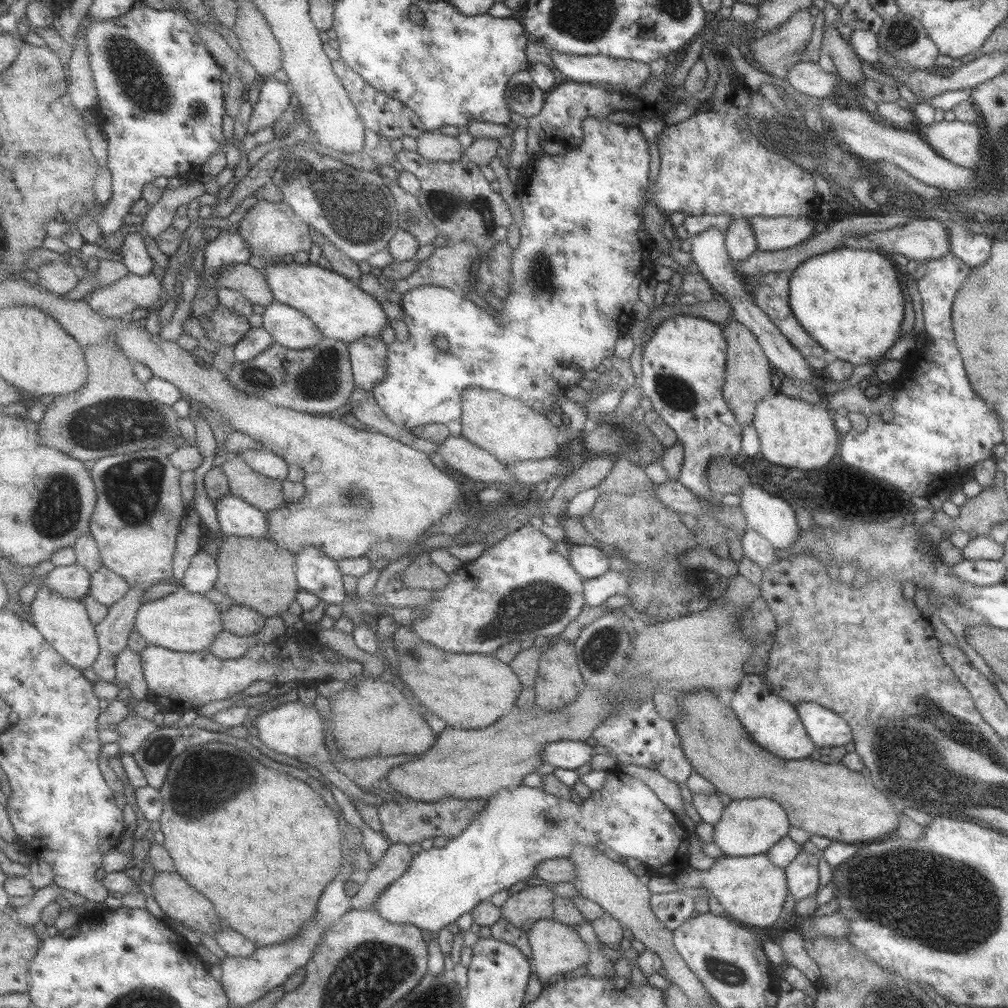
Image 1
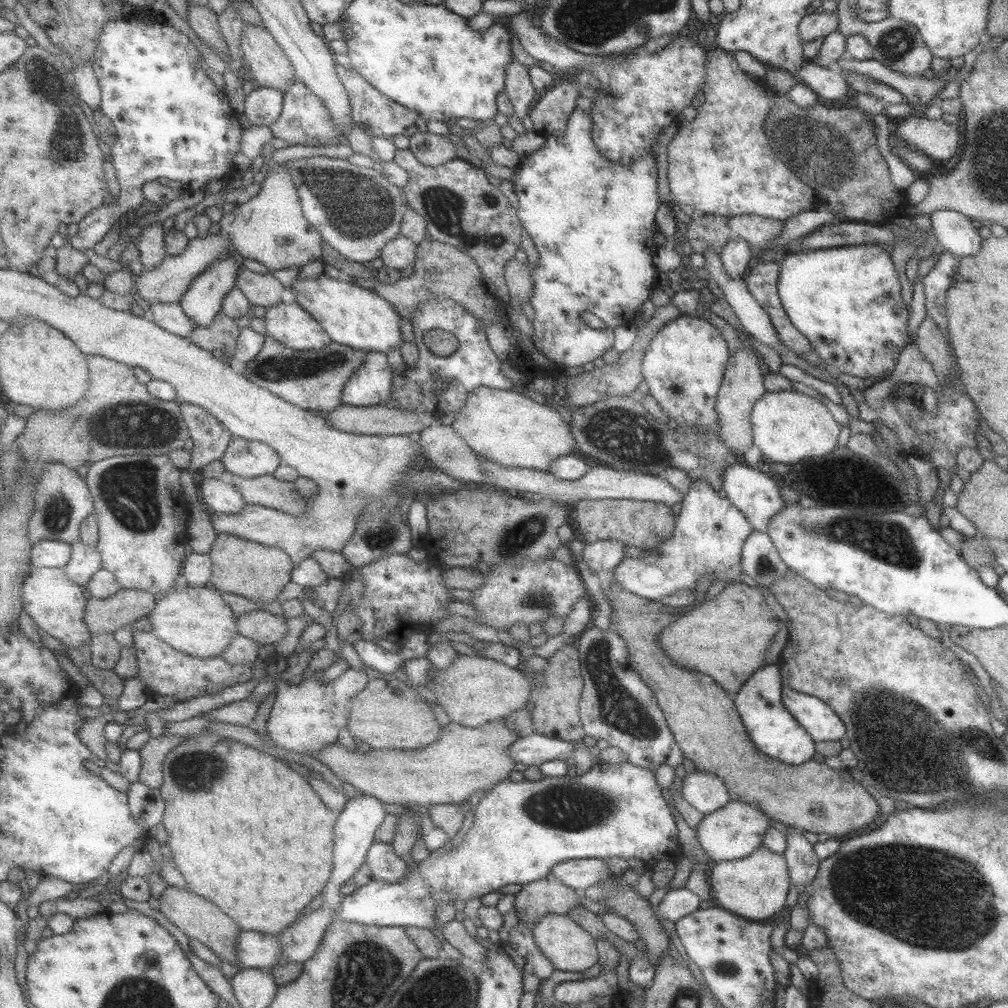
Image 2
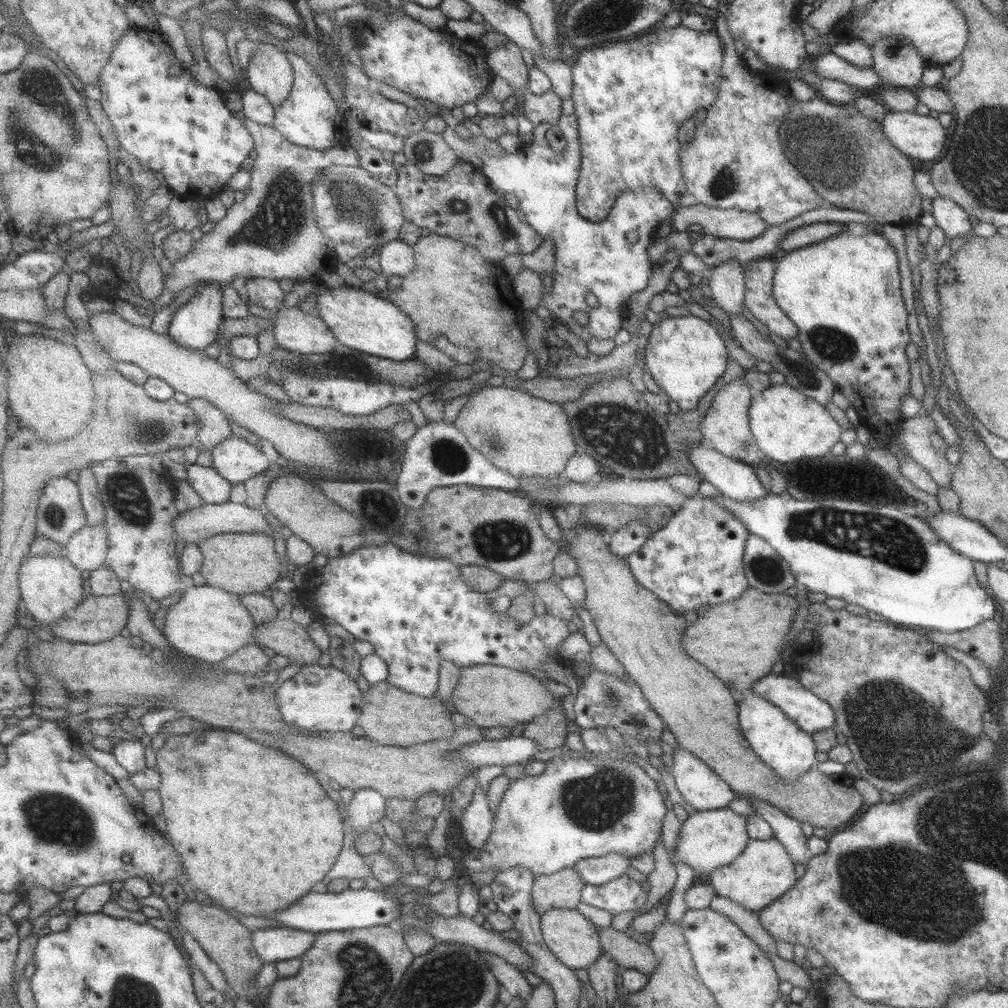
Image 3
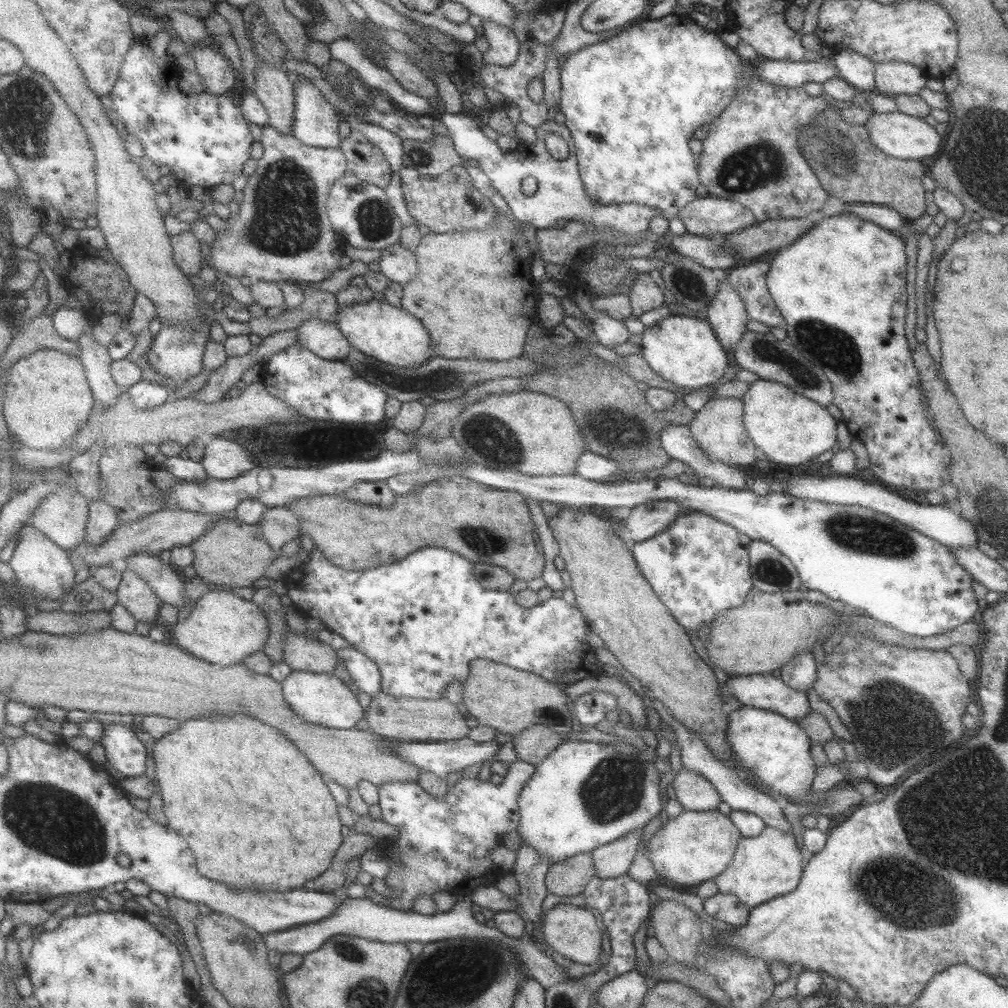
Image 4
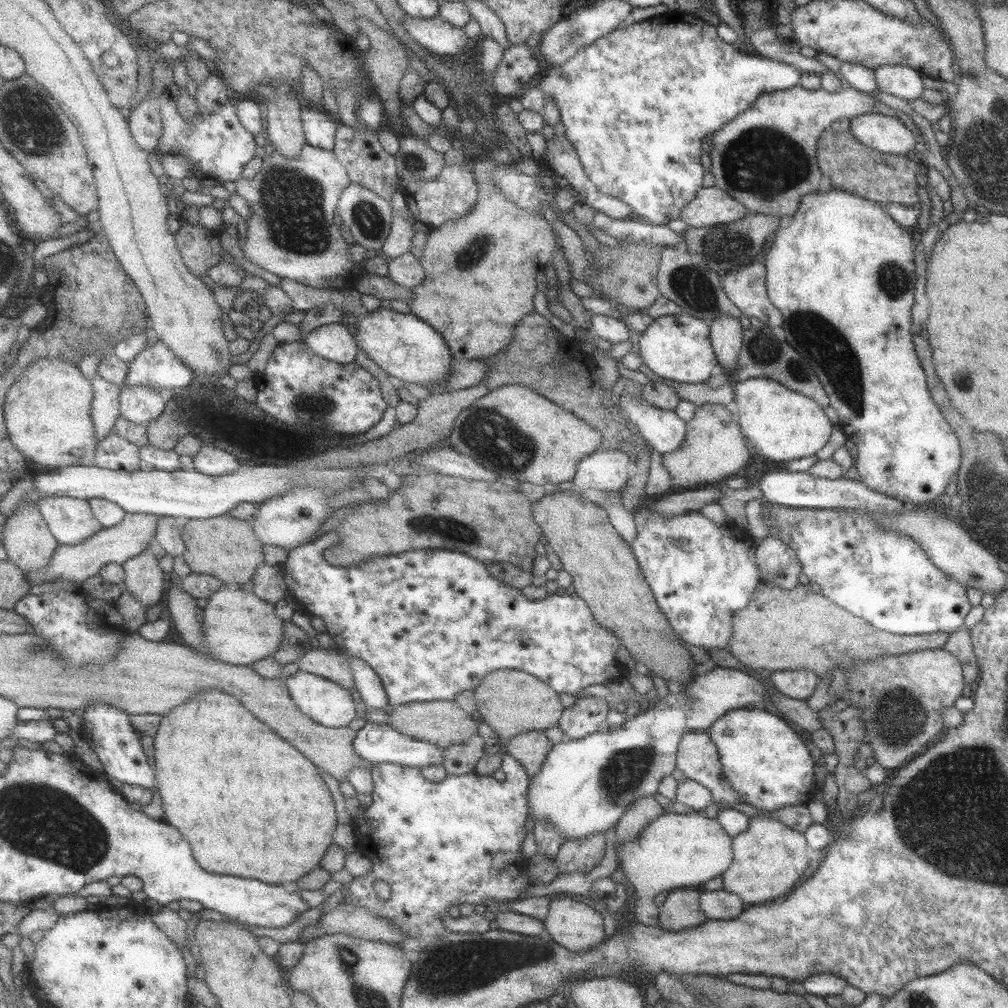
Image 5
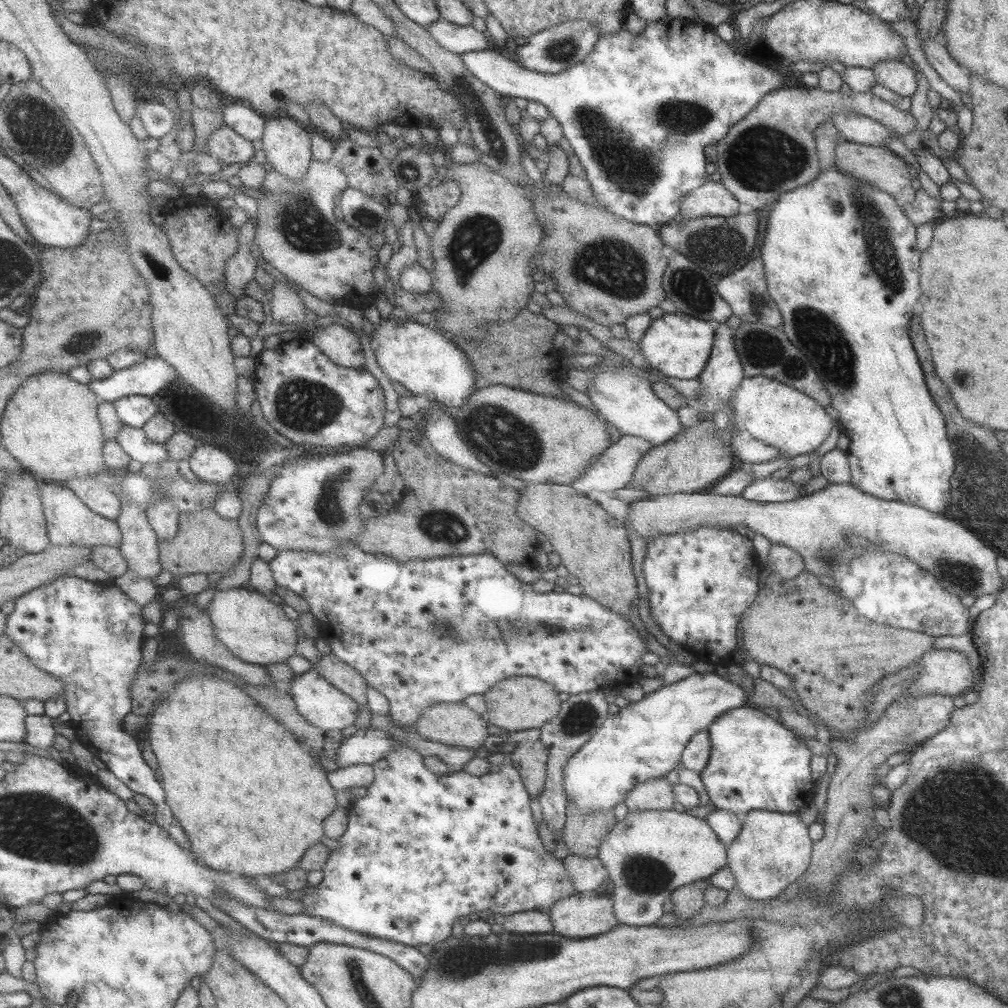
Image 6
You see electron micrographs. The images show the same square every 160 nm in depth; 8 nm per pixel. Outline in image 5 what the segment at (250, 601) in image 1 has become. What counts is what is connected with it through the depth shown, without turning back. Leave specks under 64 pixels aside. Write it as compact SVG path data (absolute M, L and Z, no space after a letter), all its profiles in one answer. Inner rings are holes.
M230 513L209 519L191 519L183 523L182 536L187 545L184 561L192 573L209 573L225 584L245 584L254 580L257 568L265 561L265 548L258 539L253 522L234 518Z

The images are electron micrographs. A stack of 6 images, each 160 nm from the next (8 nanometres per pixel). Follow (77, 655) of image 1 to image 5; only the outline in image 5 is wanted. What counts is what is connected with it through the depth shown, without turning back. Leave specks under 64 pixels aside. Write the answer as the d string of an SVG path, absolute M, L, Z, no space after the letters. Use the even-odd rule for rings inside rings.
M23 499L23 503L19 502L18 509L12 515L9 515L7 522L5 522L1 537L3 538L2 545L6 548L9 559L26 573L43 572L49 566L57 548L61 546L43 516L44 514L37 503L28 505Z

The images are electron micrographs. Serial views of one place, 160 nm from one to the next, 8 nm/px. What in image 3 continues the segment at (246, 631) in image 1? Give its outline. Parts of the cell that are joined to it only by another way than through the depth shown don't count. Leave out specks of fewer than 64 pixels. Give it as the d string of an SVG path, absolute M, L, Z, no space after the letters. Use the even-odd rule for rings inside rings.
M278 616L271 622L256 625L256 642L260 645L273 649L276 655L281 655L286 659L286 663L293 665L315 665L321 660L323 652L321 648L311 640L307 629L292 618L285 619Z

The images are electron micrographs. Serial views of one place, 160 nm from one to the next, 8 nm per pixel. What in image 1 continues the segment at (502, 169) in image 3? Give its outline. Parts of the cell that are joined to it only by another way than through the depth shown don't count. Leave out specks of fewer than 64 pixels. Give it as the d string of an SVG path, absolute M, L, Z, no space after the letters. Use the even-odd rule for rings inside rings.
M585 118L581 122L581 140L576 145L567 146L565 154L547 154L543 157L530 158L523 169L520 170L521 176L518 182L514 184L515 195L519 199L522 221L518 232L520 233L519 244L516 249L510 249L510 280L501 285L508 290L509 295L503 301L500 311L497 311L501 317L493 319L486 313L482 307L471 303L467 298L462 298L454 292L441 286L432 284L418 286L404 294L404 301L401 308L404 311L404 323L408 328L409 337L405 342L393 341L388 345L388 373L385 380L376 386L373 395L380 408L387 417L397 426L407 429L426 425L429 423L439 423L445 425L451 435L460 436L461 425L459 418L462 411L461 394L469 386L478 386L485 390L494 390L508 397L518 398L524 405L530 409L545 414L547 410L552 410L557 406L554 400L557 395L563 395L563 388L581 384L583 375L581 371L595 369L603 358L614 354L614 346L621 334L627 331L636 318L634 317L633 305L637 302L637 292L639 286L647 283L654 276L653 260L655 249L649 237L643 232L643 206L650 202L650 184L647 168L649 166L649 152L647 151L647 142L641 131L636 127L625 127L619 124L612 124L606 119ZM434 335L443 335L448 340L447 351L438 351L432 343ZM561 362L571 362L577 368L561 365Z

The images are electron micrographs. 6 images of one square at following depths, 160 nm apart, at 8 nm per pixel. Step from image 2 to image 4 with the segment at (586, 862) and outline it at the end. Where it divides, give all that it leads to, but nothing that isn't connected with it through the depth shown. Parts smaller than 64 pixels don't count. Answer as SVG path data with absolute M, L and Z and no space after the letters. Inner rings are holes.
M633 829L613 842L596 846L590 852L594 862L595 875L598 877L625 875L635 856L639 838L641 838L641 829Z

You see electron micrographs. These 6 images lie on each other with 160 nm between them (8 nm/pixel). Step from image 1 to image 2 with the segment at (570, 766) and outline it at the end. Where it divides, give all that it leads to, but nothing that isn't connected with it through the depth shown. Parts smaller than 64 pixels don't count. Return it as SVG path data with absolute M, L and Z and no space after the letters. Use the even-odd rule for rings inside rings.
M533 732L510 742L510 745L506 746L506 755L519 764L538 767L547 761L565 761L567 758L572 758L572 743L573 741L565 742Z

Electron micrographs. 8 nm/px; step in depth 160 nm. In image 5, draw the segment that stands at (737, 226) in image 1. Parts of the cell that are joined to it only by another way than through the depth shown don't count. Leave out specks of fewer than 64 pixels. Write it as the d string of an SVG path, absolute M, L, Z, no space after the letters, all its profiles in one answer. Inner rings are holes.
M728 314L718 316L709 322L709 340L713 349L715 360L724 374L733 372L737 357L742 347L741 326L737 318Z

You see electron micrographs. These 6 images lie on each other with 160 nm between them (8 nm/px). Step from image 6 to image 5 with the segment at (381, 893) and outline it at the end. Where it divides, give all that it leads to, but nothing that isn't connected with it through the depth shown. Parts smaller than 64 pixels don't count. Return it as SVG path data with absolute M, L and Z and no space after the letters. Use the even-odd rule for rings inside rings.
M502 753L502 763L500 766L504 772L505 779L496 780L492 775L478 775L475 772L464 773L458 776L448 774L439 782L431 782L421 774L421 768L418 766L405 766L397 763L384 762L375 765L372 770L374 776L374 793L373 801L369 807L364 807L364 813L362 816L365 818L361 822L354 824L354 829L359 837L358 846L360 851L364 851L364 855L367 856L372 862L371 872L364 876L354 877L350 883L344 884L348 893L344 896L343 900L338 904L343 906L347 902L350 902L353 906L362 906L375 914L378 914L381 918L386 918L390 924L394 924L398 930L402 930L409 938L417 938L422 943L426 943L433 938L437 938L446 932L446 928L442 923L442 916L447 913L447 909L450 906L459 907L461 904L473 904L478 910L483 909L483 904L486 900L498 900L499 902L516 901L522 898L526 898L528 894L528 886L532 884L532 880L528 875L529 864L525 862L525 859L520 855L521 843L526 835L525 820L527 820L527 789L529 778L525 769L517 762L512 756L506 753ZM375 880L383 880L391 886L391 898L382 900L377 896L375 892Z

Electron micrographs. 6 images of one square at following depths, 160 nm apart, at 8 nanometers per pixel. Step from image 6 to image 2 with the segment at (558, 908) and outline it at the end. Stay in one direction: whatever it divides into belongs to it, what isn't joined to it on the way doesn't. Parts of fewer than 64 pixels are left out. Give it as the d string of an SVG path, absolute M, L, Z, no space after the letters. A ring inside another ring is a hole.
M544 914L532 928L535 944L552 962L554 969L565 972L581 972L598 962L596 939L583 930L572 918L564 914Z

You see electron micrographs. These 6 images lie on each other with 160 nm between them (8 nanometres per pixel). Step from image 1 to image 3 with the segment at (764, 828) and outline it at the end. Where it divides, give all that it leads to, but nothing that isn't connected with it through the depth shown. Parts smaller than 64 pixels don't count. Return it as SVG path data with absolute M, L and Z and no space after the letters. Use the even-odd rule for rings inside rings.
M729 807L694 811L680 824L674 854L679 862L691 868L693 875L711 874L714 869L725 866L737 858L749 839L744 816L732 812Z

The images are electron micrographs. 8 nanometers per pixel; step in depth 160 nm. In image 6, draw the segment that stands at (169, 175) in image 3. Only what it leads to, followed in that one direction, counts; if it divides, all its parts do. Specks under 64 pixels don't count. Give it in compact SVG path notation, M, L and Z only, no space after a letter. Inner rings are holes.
M222 126L208 140L211 155L219 157L228 166L235 162L249 162L255 156L253 141L245 138L230 126Z

